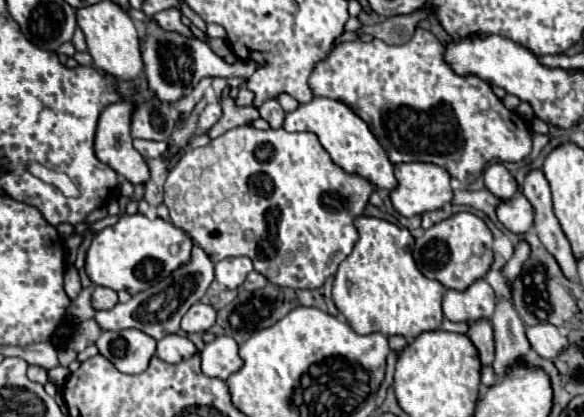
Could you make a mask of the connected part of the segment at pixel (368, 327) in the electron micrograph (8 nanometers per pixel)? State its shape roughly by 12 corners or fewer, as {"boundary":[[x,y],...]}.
{"boundary":[[359,216],[331,300],[357,334],[439,330],[413,236]]}

